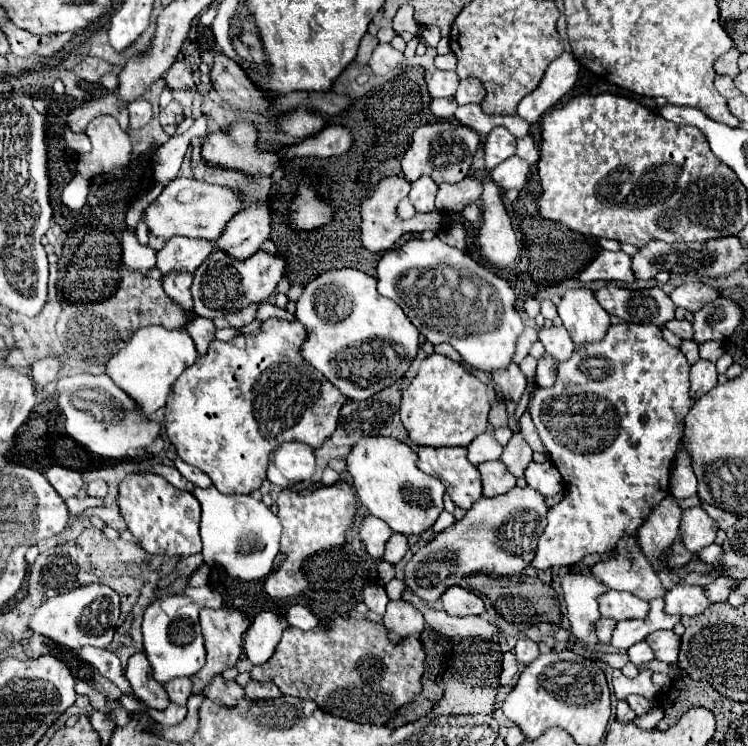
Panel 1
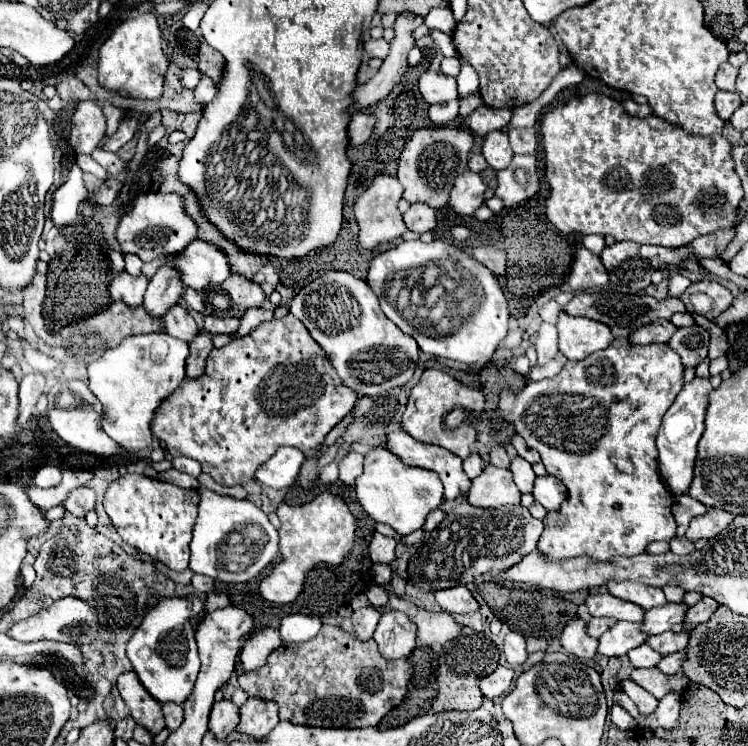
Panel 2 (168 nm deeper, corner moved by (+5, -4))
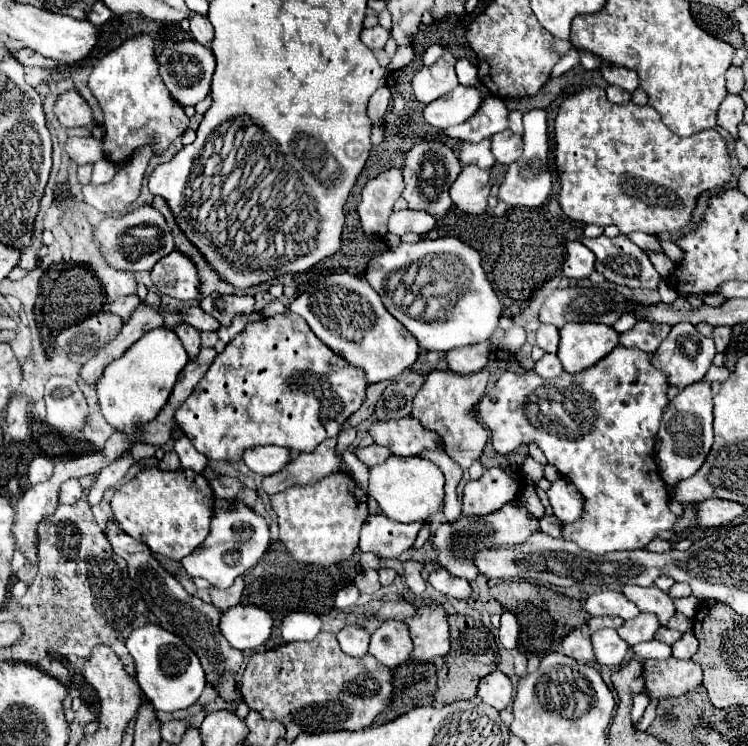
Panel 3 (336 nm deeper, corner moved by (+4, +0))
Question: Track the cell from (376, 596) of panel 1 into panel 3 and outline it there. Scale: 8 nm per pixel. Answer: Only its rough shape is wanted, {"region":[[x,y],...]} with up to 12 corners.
{"region":[[359,624],[337,634],[341,650],[357,658],[367,654],[371,634]]}

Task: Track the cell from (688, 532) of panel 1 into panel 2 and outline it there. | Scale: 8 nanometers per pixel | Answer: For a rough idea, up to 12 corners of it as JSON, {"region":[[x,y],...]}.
{"region":[[720,508],[692,518],[686,538],[714,538],[732,522]]}

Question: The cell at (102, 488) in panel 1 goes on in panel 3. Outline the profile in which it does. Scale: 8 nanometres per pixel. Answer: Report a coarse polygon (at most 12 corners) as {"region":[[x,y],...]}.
{"region":[[67,480],[59,502],[75,504],[83,496],[79,480]]}

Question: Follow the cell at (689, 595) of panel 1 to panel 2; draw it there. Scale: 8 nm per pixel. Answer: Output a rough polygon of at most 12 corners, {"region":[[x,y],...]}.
{"region":[[664,604],[644,614],[642,632],[662,634],[684,622],[684,604]]}

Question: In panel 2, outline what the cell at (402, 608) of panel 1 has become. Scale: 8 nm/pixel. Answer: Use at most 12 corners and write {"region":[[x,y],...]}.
{"region":[[404,612],[382,614],[372,638],[388,660],[416,648]]}

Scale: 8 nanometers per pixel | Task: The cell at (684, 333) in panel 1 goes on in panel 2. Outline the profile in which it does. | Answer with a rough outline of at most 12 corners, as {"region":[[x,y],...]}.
{"region":[[670,320],[636,328],[632,344],[666,344],[676,332]]}

